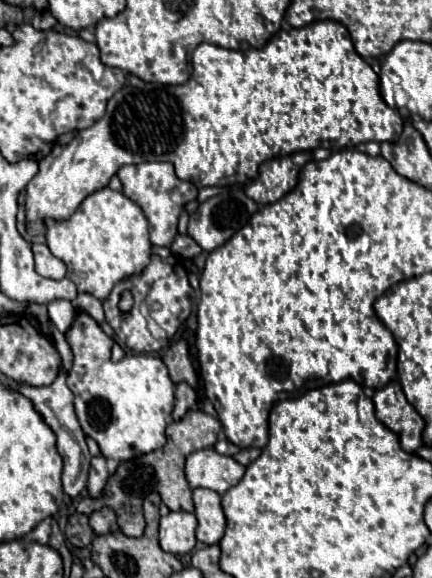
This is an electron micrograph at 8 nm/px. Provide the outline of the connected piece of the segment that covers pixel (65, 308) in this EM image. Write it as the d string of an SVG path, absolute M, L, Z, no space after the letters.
M51 301L51 303L47 305L47 309L49 309L49 319L53 321L53 325L55 325L61 333L65 333L65 331L71 327L73 317L75 317L73 305L71 305L69 301Z

